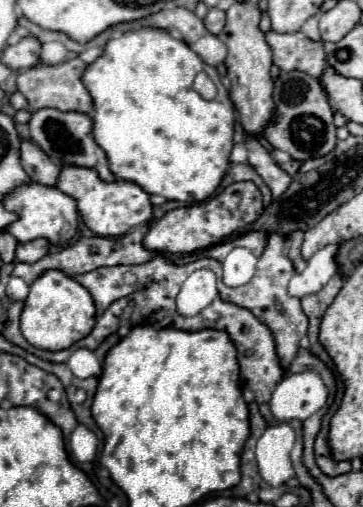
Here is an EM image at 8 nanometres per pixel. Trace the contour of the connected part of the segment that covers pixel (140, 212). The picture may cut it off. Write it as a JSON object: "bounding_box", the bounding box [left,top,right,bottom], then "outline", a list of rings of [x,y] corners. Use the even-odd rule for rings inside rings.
{"bounding_box":[57,166,153,236],"outline":[[[65,166],[61,170],[57,188],[77,202],[77,210],[85,226],[97,236],[123,236],[129,228],[151,222],[151,216],[153,216],[151,198],[139,184],[125,182],[125,180],[103,182],[99,174],[89,168]]]}

